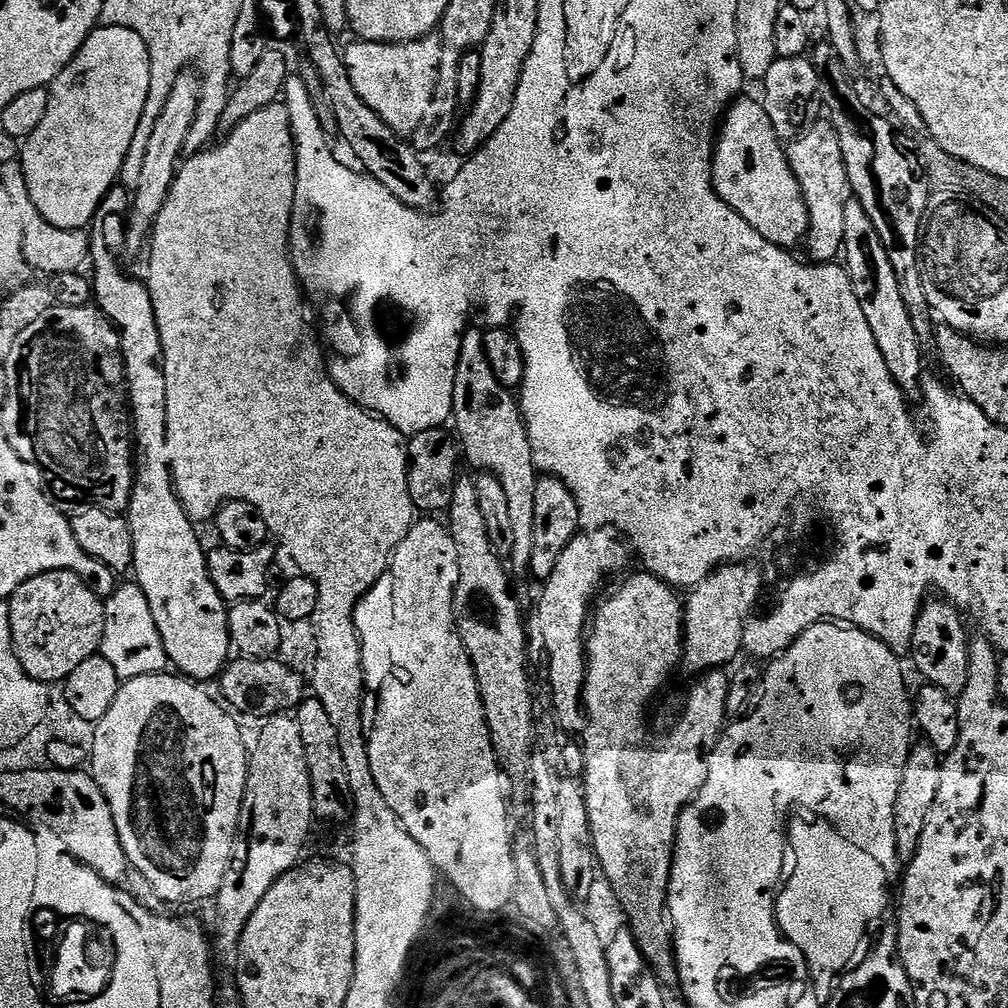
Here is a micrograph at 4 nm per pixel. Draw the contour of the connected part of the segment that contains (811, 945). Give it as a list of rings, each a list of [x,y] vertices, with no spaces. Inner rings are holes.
[[[796,823],[791,825],[790,832],[790,875],[776,901],[774,924],[781,937],[801,952],[797,953],[808,965],[814,991],[820,996],[828,996],[828,992],[834,992],[832,976],[836,976],[836,972],[851,973],[856,959],[861,959],[862,942],[869,939],[868,927],[875,920],[883,918],[884,911],[888,908],[890,876],[882,866],[878,866],[878,862],[874,862],[874,858],[870,858],[870,854],[866,854],[861,848],[855,848],[853,844],[835,835],[827,836],[824,832],[804,832],[803,826]]]

